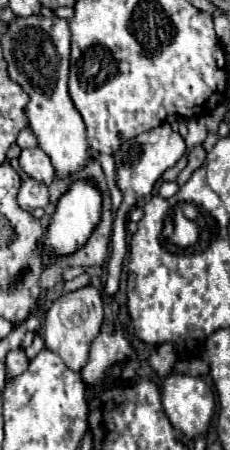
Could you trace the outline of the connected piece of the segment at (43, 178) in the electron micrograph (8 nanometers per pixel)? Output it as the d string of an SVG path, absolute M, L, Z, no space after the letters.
M39 147L23 149L21 157L19 157L19 165L29 177L33 177L33 179L37 179L45 185L51 185L53 179L55 179L55 169L51 165L51 159Z

